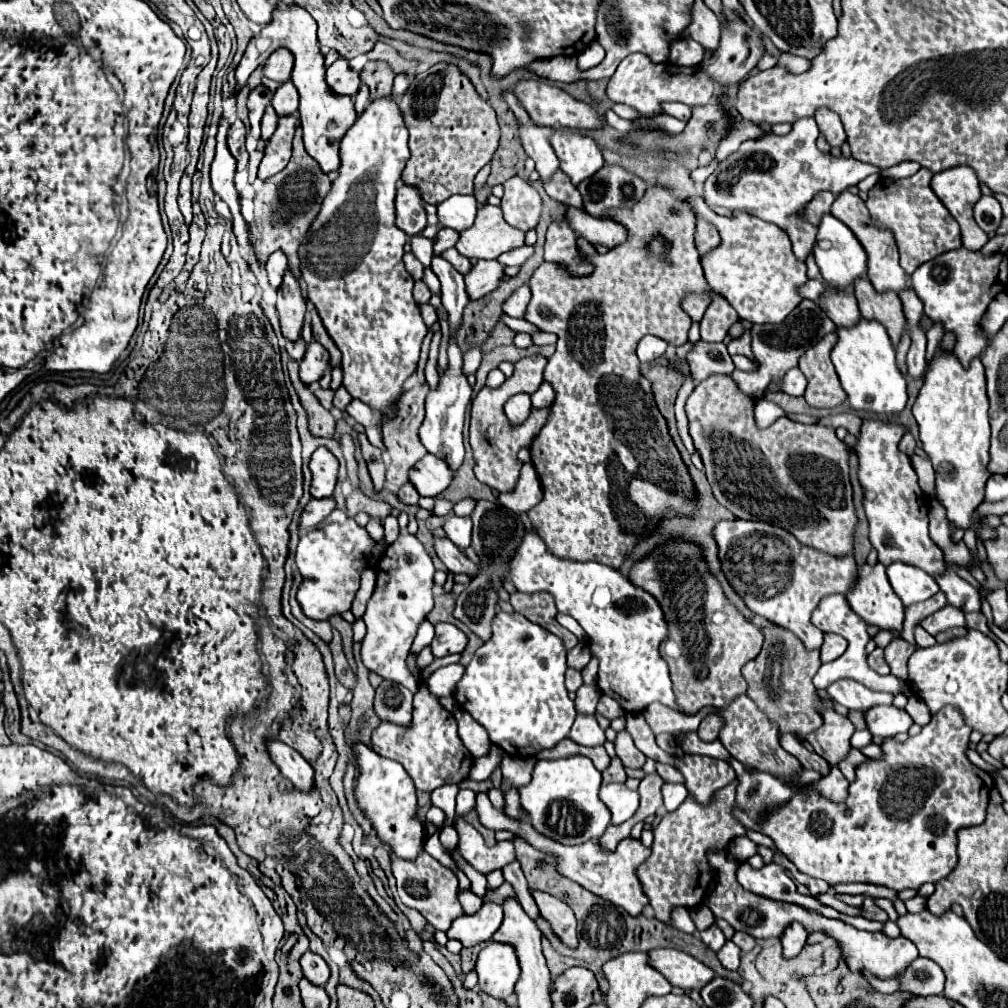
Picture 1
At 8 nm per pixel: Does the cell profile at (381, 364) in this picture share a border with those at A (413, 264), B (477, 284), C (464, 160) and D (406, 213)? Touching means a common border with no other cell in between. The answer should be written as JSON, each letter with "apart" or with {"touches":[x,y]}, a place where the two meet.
{"A":{"touches":[406,269]},"B":"apart","C":{"touches":[408,138]},"D":{"touches":[394,215]}}

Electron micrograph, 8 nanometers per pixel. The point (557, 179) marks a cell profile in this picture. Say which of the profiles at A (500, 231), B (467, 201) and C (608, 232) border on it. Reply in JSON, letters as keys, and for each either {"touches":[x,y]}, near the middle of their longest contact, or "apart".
{"A":"apart","B":"apart","C":{"touches":[573,207]}}

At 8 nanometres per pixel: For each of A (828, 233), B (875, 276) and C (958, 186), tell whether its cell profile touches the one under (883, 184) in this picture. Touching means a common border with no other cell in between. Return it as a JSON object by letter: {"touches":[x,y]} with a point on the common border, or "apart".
{"A":"apart","B":{"touches":[893,236]},"C":{"touches":[947,209]}}

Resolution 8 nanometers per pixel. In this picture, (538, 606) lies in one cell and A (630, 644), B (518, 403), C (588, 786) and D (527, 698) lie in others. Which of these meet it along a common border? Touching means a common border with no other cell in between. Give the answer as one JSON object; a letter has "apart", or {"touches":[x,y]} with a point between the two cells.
{"A":{"touches":[542,590]},"B":"apart","C":"apart","D":{"touches":[543,628]}}

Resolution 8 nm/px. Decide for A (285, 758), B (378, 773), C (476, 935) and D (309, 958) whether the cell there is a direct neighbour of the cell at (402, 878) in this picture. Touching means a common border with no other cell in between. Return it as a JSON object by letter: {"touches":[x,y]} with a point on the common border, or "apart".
{"A":"apart","B":{"touches":[403,857]},"C":{"touches":[454,920]},"D":"apart"}

